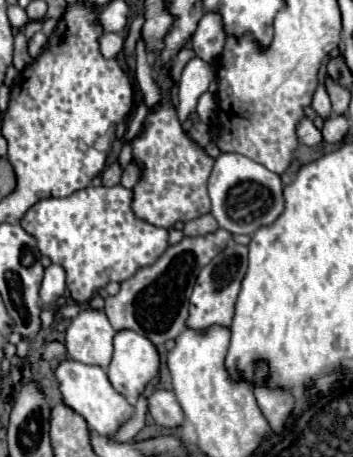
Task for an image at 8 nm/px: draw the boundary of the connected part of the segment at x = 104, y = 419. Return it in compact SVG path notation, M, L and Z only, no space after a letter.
M63 359L55 367L55 377L59 381L59 393L63 403L71 407L75 413L79 413L87 421L89 429L97 431L99 435L115 433L115 429L133 415L131 403L127 403L127 399L111 387L105 369L99 365L85 365L73 359Z

